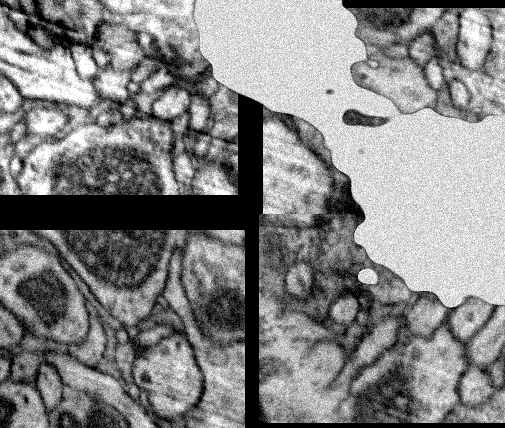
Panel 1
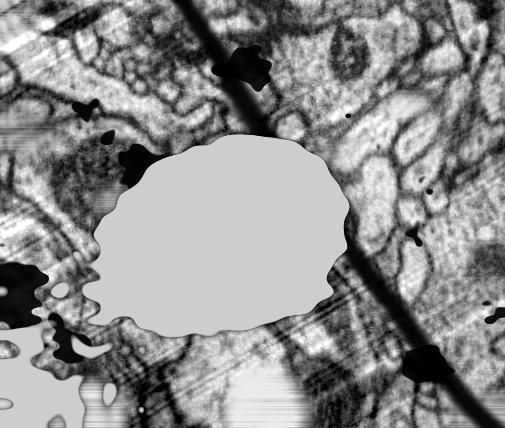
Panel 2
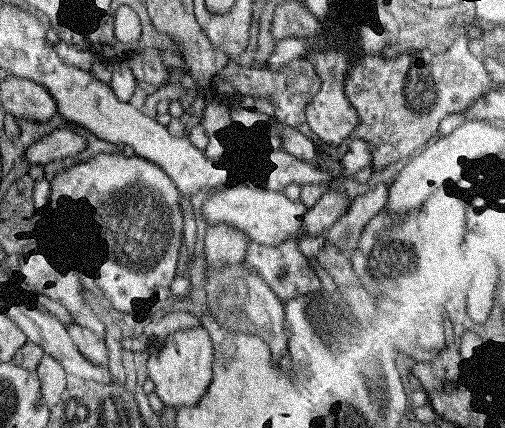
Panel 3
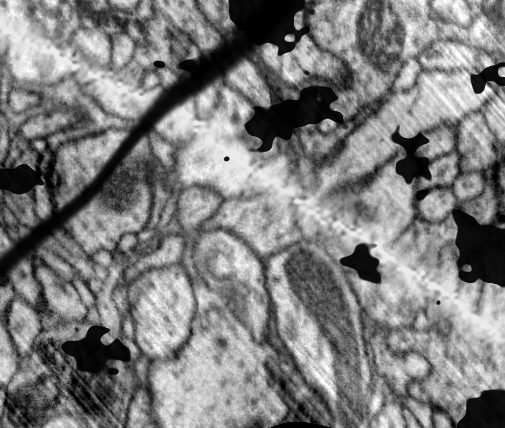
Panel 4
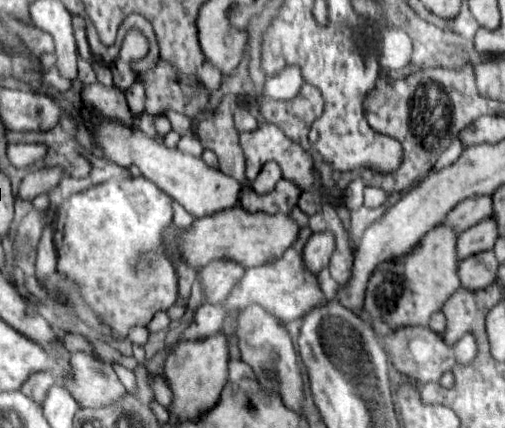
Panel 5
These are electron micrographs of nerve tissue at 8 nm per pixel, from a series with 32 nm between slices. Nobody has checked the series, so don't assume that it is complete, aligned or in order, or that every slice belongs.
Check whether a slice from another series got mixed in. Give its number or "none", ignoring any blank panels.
none

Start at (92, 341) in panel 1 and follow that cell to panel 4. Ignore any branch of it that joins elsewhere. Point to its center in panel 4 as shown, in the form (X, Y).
(62, 302)

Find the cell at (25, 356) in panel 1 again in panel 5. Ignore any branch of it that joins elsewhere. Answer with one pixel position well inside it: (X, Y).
(37, 387)

